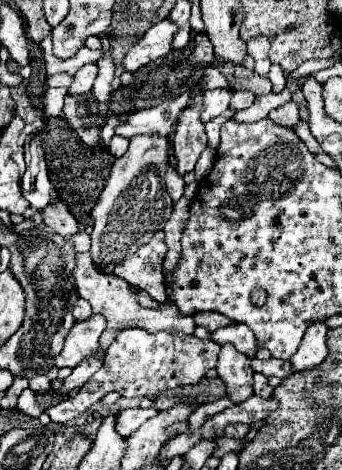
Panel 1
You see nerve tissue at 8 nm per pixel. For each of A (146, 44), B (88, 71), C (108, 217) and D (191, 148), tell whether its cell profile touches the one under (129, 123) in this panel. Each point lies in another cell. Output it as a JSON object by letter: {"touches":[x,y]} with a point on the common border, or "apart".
{"A":"apart","B":"apart","C":{"touches":[151,132]},"D":{"touches":[182,110]}}

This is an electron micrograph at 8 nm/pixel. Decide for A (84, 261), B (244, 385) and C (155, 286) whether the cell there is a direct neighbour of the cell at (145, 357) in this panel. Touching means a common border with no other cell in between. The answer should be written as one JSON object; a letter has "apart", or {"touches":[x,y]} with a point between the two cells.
{"A":{"touches":[148,332]},"B":{"touches":[218,354]},"C":"apart"}

